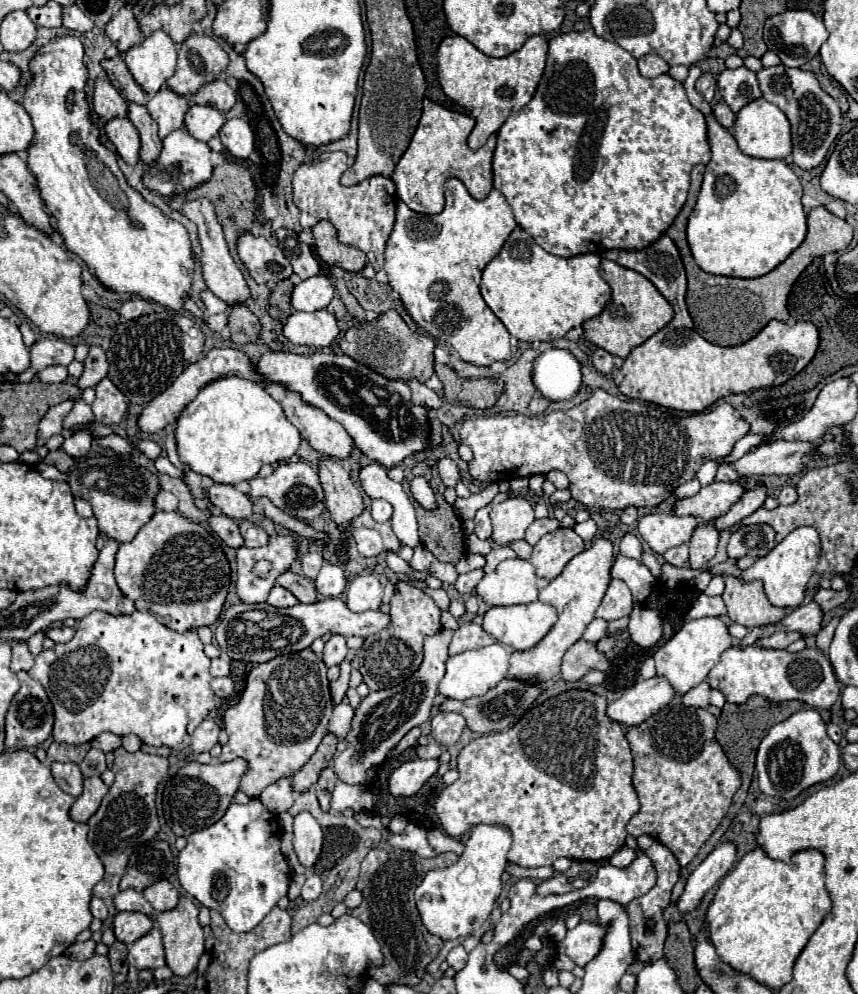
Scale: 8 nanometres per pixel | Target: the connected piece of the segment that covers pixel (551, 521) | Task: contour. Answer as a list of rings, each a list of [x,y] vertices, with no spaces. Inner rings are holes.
[[[542,518],[542,520],[534,520],[534,522],[528,526],[524,540],[526,540],[530,546],[536,546],[536,542],[538,542],[544,534],[548,534],[548,532],[556,530],[558,526],[560,526],[560,522],[558,522],[556,518]]]

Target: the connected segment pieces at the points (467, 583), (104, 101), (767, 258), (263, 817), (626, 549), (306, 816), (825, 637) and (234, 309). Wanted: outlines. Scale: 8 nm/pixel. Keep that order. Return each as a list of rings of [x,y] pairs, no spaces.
[[[472,570],[472,572],[468,572],[468,574],[462,574],[462,576],[456,580],[456,590],[458,590],[460,594],[470,594],[470,592],[474,592],[476,584],[478,584],[482,578],[484,578],[484,570]]]
[[[104,80],[96,82],[92,104],[96,114],[104,120],[128,116],[128,102],[120,96],[120,92],[110,82],[104,82]]]
[[[714,114],[706,116],[708,142],[712,148],[712,160],[706,166],[702,190],[694,212],[688,218],[688,244],[696,264],[708,274],[758,278],[774,270],[784,262],[806,238],[806,214],[802,208],[802,184],[794,170],[784,160],[760,160],[746,156],[734,136],[716,122]]]
[[[252,798],[248,804],[232,802],[226,814],[216,824],[198,830],[186,838],[188,844],[178,854],[180,886],[202,906],[218,910],[234,932],[250,932],[288,892],[290,868],[284,854],[280,852],[280,834],[282,826],[278,816],[272,814],[258,798]]]
[[[626,534],[620,540],[620,554],[628,556],[628,558],[640,558],[642,556],[642,546],[640,540],[634,534]]]
[[[300,812],[294,818],[294,852],[304,868],[312,868],[322,850],[322,828],[310,812]]]
[[[832,618],[832,620],[818,632],[818,636],[816,636],[816,646],[818,646],[822,652],[828,650],[830,642],[832,642],[832,636],[834,636],[834,630],[836,630],[836,624],[838,624],[838,620]]]
[[[244,304],[230,306],[228,326],[230,326],[230,332],[232,332],[232,342],[234,344],[246,344],[246,342],[256,342],[258,340],[260,322]]]

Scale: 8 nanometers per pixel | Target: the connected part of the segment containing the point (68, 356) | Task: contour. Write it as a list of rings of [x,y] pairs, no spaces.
[[[46,336],[46,338],[38,338],[32,344],[30,356],[31,366],[26,372],[17,376],[17,382],[30,382],[35,374],[48,368],[48,366],[52,366],[52,364],[68,366],[74,360],[74,346],[62,338]]]

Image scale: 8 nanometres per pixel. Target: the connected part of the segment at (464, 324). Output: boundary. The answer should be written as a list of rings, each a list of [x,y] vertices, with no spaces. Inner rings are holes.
[[[450,178],[446,190],[448,202],[436,216],[412,212],[404,202],[398,204],[396,224],[384,252],[390,286],[400,294],[412,320],[450,344],[464,362],[490,366],[496,360],[510,360],[510,332],[480,296],[478,276],[516,228],[514,214],[498,190],[492,190],[486,200],[476,200],[458,178]]]

